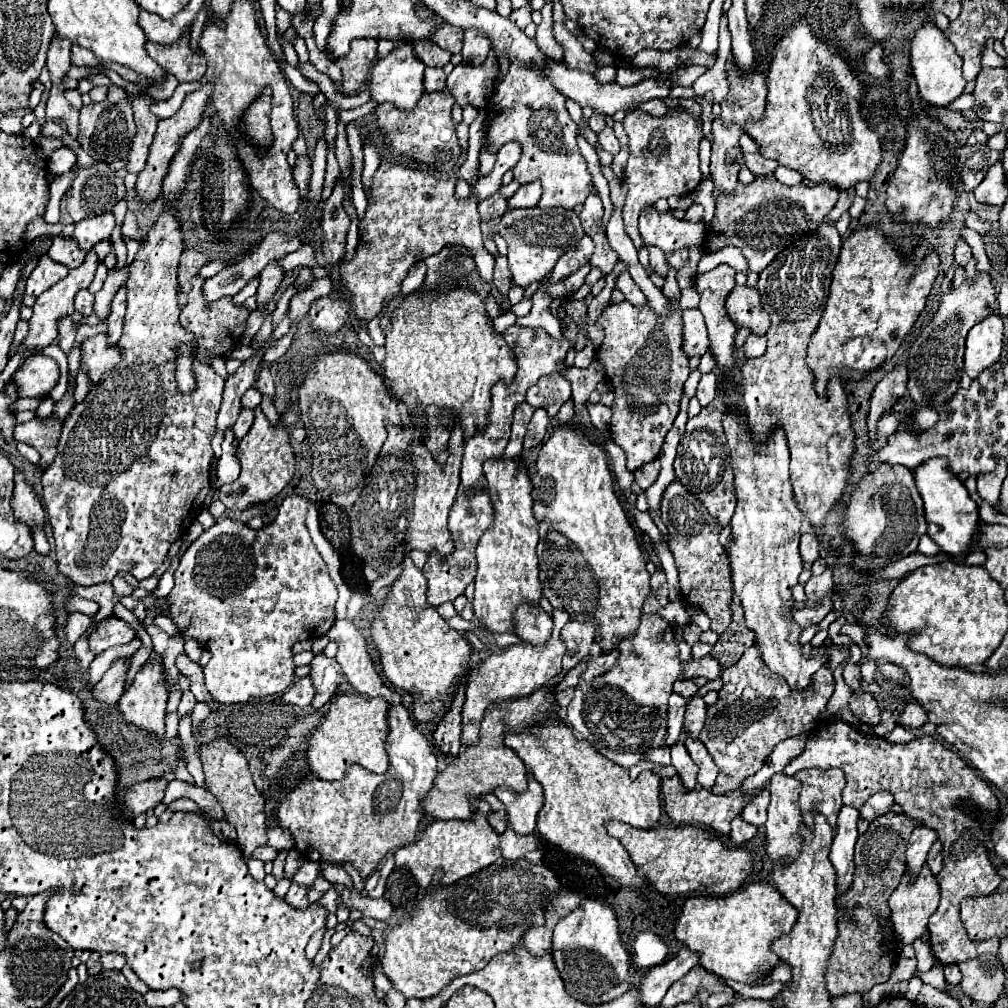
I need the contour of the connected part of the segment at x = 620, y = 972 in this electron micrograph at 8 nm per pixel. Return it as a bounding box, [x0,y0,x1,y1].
[552,897,630,1007]

